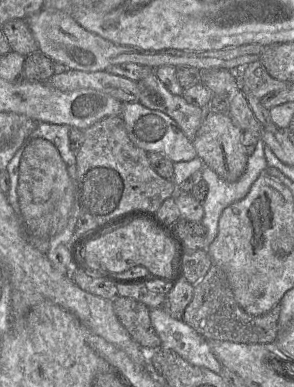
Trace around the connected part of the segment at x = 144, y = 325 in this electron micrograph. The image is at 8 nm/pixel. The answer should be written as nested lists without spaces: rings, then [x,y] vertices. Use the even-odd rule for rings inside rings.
[[[117,296],[112,300],[115,314],[131,337],[147,352],[162,347],[150,319],[150,309],[132,298]]]

